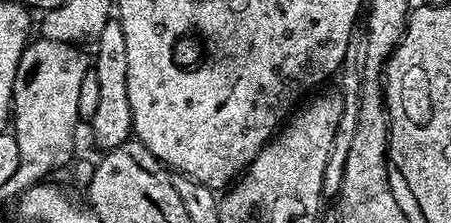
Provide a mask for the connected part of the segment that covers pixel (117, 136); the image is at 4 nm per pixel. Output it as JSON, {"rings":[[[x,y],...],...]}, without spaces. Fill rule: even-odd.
{"rings":[[[107,19],[104,31],[93,42],[92,71],[96,75],[96,83],[100,86],[100,100],[96,106],[96,115],[88,118],[90,133],[105,151],[120,147],[120,143],[131,140],[134,124],[132,109],[128,107],[128,39],[124,35],[124,27],[116,19]]]}

